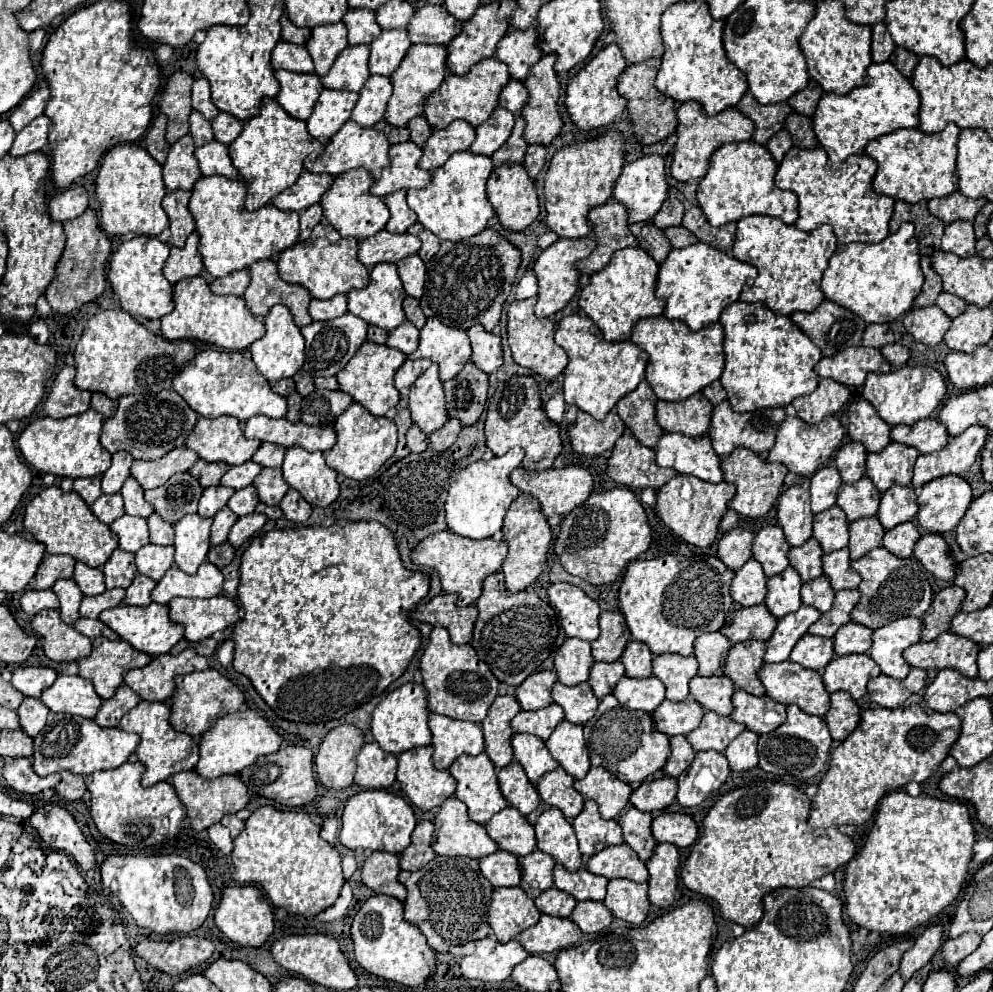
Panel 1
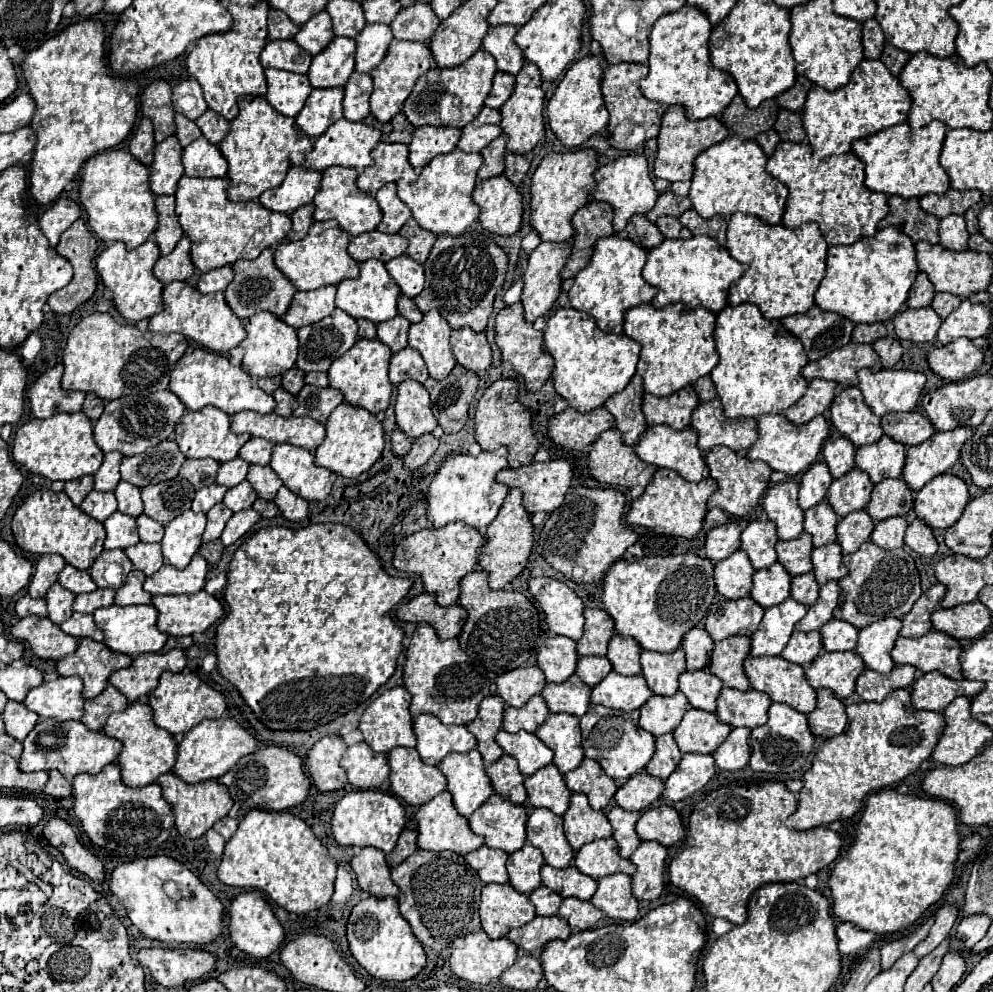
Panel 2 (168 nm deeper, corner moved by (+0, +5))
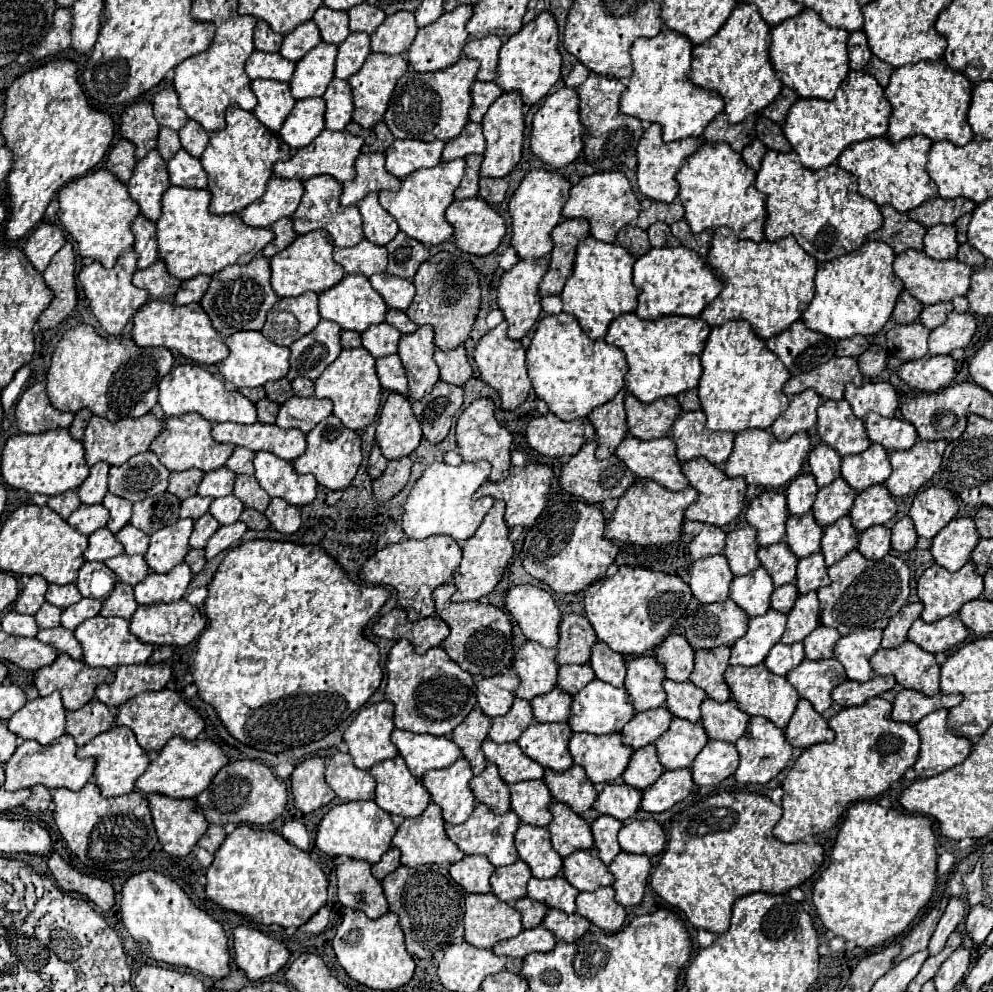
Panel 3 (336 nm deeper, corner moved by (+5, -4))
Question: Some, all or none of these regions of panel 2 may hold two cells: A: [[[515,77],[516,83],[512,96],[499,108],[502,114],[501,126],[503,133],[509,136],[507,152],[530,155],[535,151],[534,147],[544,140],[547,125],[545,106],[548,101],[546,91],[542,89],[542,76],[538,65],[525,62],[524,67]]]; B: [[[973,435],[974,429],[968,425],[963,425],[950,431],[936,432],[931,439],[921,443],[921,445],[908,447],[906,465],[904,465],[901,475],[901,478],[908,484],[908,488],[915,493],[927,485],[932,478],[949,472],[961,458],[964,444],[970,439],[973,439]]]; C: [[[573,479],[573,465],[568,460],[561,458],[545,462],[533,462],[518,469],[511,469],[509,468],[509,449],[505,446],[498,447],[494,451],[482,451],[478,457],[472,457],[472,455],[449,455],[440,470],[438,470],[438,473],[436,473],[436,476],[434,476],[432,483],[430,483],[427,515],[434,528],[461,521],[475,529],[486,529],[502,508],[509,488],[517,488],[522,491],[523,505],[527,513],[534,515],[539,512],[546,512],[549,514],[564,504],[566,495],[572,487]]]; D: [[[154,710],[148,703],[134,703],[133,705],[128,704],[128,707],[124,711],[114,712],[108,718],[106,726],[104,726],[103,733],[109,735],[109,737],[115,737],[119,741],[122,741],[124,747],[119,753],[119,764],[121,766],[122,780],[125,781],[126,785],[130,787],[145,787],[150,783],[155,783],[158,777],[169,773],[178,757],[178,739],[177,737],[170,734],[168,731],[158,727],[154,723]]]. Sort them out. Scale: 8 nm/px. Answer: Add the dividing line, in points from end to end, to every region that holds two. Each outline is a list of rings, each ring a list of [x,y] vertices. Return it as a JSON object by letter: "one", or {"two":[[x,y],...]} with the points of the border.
{"A":"one","B":"one","C":{"two":[[508,468],[502,468],[496,474],[496,478],[509,487]]},"D":"one"}

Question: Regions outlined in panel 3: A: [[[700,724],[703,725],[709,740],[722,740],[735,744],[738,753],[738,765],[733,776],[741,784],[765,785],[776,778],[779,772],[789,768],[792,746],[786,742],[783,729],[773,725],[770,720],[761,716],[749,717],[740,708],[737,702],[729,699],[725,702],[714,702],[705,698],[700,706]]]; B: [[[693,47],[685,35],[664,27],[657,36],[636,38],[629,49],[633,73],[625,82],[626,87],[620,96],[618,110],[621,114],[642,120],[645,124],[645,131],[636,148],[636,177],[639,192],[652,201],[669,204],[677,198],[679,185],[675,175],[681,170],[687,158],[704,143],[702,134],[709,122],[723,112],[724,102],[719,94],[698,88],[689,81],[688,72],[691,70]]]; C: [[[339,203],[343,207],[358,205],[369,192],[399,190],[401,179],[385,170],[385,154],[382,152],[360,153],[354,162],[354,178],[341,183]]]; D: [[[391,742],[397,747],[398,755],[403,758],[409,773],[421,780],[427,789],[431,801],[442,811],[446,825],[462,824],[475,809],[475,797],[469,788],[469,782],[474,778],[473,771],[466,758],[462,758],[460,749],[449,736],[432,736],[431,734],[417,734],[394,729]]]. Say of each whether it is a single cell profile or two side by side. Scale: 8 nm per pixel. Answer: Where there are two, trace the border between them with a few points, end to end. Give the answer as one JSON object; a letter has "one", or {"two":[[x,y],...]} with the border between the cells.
{"A":{"two":[[750,717],[745,724],[745,731],[734,743]]},"B":{"two":[[645,124],[656,123],[665,142],[692,136],[701,137]]},"C":"one","D":{"two":[[461,758],[459,757],[445,767],[431,768],[419,778]]}}

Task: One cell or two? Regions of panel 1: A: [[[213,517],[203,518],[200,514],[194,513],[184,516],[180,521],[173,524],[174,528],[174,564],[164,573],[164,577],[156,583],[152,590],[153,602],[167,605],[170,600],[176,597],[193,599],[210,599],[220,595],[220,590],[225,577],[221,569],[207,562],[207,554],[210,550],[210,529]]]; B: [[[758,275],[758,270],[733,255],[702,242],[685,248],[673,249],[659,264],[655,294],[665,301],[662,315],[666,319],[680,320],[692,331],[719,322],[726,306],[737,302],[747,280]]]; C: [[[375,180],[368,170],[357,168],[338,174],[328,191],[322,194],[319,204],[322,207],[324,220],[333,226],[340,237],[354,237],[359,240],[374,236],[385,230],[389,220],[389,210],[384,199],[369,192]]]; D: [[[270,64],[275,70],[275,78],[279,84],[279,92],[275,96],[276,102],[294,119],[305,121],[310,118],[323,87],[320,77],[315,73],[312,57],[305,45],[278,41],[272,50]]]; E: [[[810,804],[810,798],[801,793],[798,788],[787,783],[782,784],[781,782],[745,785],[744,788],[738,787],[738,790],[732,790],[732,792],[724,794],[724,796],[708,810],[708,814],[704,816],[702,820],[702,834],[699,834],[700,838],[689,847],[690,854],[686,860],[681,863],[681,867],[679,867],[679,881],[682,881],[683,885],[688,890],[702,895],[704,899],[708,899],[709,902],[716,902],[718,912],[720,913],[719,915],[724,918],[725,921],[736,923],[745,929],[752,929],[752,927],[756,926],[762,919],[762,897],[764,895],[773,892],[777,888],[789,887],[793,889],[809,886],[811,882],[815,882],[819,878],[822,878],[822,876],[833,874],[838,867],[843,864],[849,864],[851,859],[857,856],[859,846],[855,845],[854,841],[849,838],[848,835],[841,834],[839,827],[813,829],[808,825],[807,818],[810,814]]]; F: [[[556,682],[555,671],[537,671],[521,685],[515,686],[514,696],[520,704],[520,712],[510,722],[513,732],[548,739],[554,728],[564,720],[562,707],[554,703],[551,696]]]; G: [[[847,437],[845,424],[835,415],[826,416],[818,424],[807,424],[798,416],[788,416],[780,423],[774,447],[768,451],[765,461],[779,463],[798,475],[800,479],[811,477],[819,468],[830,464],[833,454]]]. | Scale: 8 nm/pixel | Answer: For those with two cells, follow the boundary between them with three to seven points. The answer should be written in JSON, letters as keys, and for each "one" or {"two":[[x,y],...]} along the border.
{"A":{"two":[[206,561],[193,574],[185,573],[174,563]]},"B":"one","C":"one","D":{"two":[[275,71],[285,69],[299,73],[315,73]]},"E":"one","F":{"two":[[552,700],[548,705],[538,709],[520,709]]},"G":"one"}

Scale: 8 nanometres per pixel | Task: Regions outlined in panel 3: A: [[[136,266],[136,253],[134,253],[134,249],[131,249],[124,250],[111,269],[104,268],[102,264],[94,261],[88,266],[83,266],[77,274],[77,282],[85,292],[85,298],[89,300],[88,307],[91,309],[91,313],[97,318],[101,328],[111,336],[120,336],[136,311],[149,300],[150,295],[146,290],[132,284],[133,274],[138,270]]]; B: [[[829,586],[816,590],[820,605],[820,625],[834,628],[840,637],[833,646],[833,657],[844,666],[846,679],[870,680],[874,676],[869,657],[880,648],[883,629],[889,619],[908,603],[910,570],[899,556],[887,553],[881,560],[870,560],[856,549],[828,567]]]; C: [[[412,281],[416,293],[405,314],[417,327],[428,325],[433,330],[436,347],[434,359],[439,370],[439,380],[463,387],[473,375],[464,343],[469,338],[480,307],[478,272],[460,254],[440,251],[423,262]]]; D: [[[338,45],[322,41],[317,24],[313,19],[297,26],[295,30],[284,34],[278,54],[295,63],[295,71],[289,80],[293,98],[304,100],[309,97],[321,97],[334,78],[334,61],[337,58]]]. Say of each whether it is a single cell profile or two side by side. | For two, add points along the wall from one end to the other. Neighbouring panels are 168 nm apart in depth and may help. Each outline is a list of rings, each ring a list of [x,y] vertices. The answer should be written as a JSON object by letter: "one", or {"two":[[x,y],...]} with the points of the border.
{"A":"one","B":{"two":[[882,629],[857,629],[840,637]]},"C":{"two":[[463,345],[461,344],[446,350],[436,349]]},"D":{"two":[[321,41],[308,51],[295,63]]}}

